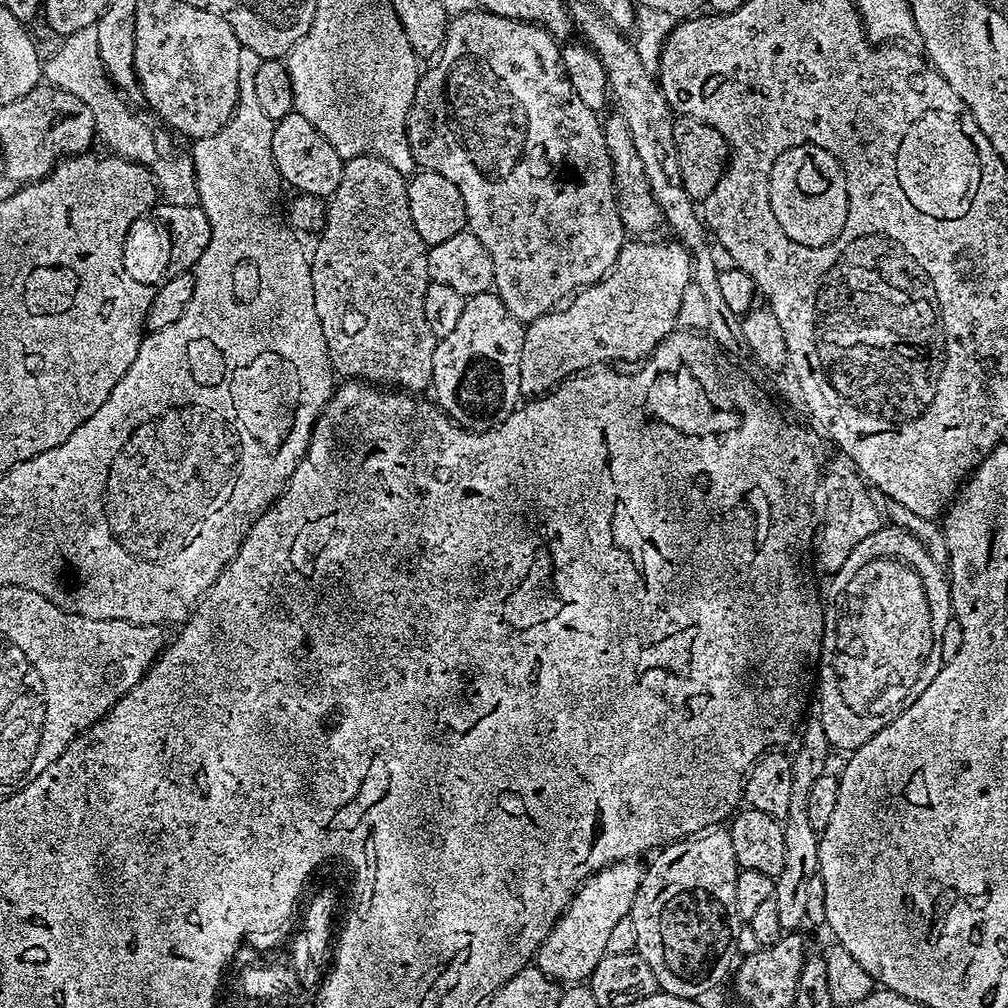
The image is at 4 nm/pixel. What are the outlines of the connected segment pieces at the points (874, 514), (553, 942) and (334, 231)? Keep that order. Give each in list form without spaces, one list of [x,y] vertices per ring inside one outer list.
[[[852,470],[825,471],[821,475],[814,493],[814,508],[818,513],[818,535],[814,540],[814,556],[816,552],[816,564],[826,574],[836,572],[862,538],[869,537],[882,527],[881,509],[880,512],[876,509],[868,490],[870,491],[869,485]]]
[[[639,859],[617,860],[600,871],[592,873],[572,894],[572,901],[565,908],[550,934],[542,942],[534,957],[535,967],[540,968],[557,982],[584,982],[591,977],[594,966],[608,952],[606,942],[614,926],[622,918],[632,915],[634,898],[644,877],[645,865]]]
[[[365,154],[345,159],[342,182],[338,182],[338,190],[334,190],[326,204],[326,219],[324,227],[319,233],[320,241],[316,249],[311,249],[310,280],[314,286],[314,308],[318,310],[318,320],[322,326],[322,332],[326,338],[328,347],[328,361],[333,369],[340,372],[344,378],[351,378],[361,382],[371,382],[376,386],[391,386],[396,390],[407,390],[412,394],[420,394],[423,388],[427,389],[432,383],[432,367],[434,366],[434,350],[437,337],[434,330],[430,330],[430,322],[426,320],[426,290],[430,283],[428,275],[428,250],[429,245],[418,234],[414,226],[414,218],[410,214],[410,202],[408,201],[408,180],[405,173],[400,172],[389,160],[381,156]]]

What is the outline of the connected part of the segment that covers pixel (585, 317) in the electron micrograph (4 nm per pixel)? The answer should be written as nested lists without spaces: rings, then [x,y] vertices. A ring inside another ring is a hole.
[[[632,238],[618,254],[616,267],[589,288],[582,288],[563,306],[527,321],[522,342],[520,395],[524,398],[546,396],[566,380],[601,366],[632,366],[643,362],[677,327],[682,298],[692,278],[692,255],[683,244],[672,240]]]

